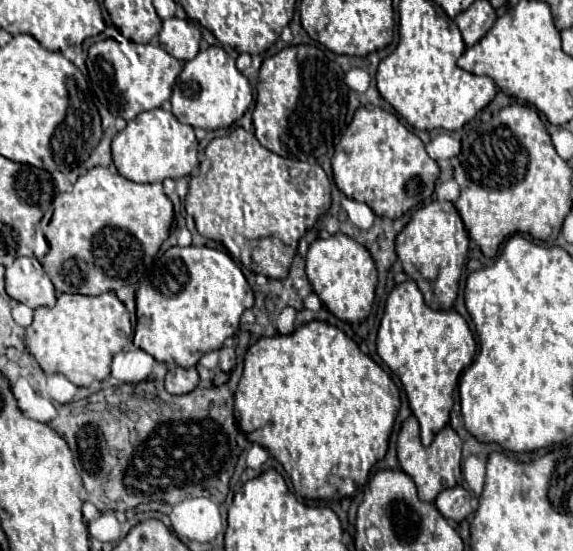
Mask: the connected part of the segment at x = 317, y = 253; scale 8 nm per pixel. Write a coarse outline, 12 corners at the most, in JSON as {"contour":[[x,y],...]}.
{"contour":[[337,232],[311,242],[315,294],[339,320],[363,322],[375,262]]}

